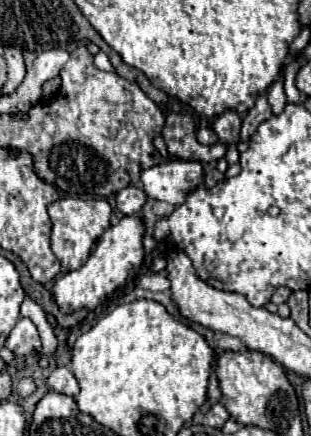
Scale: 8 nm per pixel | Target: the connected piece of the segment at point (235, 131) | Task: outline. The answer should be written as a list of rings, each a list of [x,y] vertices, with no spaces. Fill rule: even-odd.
[[[225,111],[223,115],[219,115],[215,119],[215,125],[213,125],[217,137],[221,143],[225,143],[225,147],[229,149],[225,153],[225,161],[229,165],[237,163],[239,161],[239,151],[237,151],[237,143],[239,143],[239,129],[241,129],[241,119],[237,117],[235,111]]]

